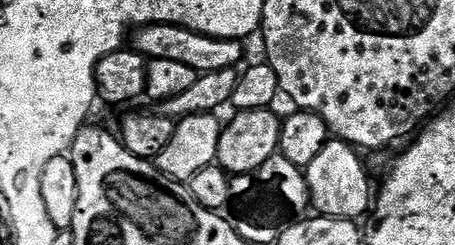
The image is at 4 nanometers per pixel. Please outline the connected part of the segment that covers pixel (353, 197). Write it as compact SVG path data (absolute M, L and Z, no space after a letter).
M329 138L328 144L310 161L306 169L311 206L317 216L326 219L360 221L369 214L374 203L374 187L368 184L368 171L359 159L357 148L342 139Z

